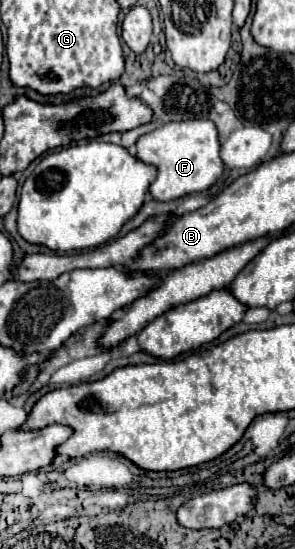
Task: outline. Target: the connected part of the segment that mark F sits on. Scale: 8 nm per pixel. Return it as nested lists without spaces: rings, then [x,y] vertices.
[[[188,120],[168,122],[154,132],[148,132],[136,142],[136,158],[144,164],[154,164],[158,178],[150,184],[148,192],[158,202],[170,202],[194,192],[208,190],[224,172],[220,160],[220,144],[214,122],[210,120]]]

